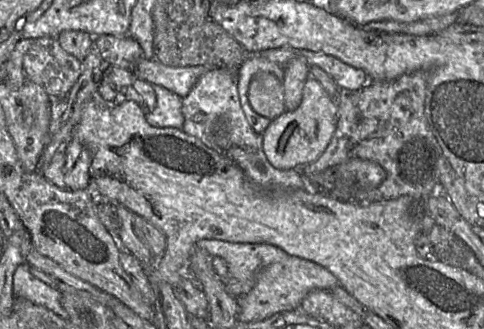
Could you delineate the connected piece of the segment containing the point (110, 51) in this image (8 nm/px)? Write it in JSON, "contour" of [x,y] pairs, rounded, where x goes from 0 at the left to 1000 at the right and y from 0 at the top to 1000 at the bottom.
{"contour":[[[194,109],[194,146],[223,195],[262,213],[277,213],[285,185],[298,173],[298,155],[273,116]]]}

